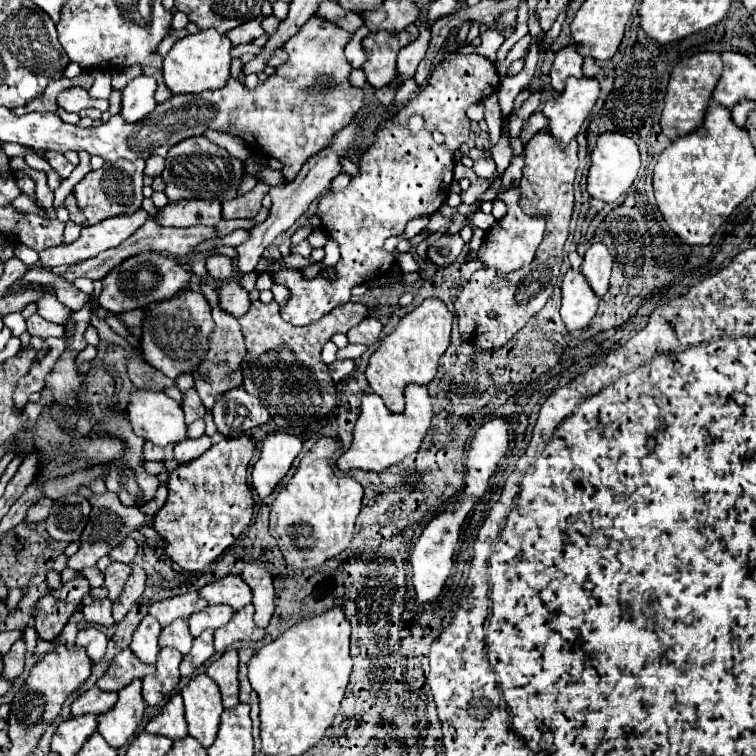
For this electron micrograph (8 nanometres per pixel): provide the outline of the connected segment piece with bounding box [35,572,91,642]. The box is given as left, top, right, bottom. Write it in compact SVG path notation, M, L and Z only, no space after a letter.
M77 572L73 580L39 598L35 606L35 630L39 638L49 642L55 640L73 616L73 612L81 606L81 600L85 594L89 594L89 590L91 588L87 578L81 572Z

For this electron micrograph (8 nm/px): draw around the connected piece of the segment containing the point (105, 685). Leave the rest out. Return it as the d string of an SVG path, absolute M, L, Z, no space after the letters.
M125 648L113 658L107 672L97 680L97 686L107 692L111 692L111 690L117 692L123 686L127 686L131 680L143 678L151 672L155 672L155 664L141 662L129 648Z

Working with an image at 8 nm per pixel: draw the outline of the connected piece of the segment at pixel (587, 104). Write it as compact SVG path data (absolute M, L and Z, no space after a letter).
M567 78L565 90L557 98L543 104L541 112L549 120L549 134L557 140L561 150L565 150L567 144L577 136L583 120L595 106L597 96L599 82L595 78Z

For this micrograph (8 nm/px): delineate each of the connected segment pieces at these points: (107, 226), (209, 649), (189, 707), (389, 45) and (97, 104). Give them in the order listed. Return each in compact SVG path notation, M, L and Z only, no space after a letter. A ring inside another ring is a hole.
M137 210L127 218L107 218L107 222L99 222L95 226L83 228L81 236L71 244L61 244L51 250L39 252L39 260L45 268L61 266L61 264L77 264L87 258L97 256L103 250L119 246L125 238L129 238L143 222L149 218L145 210Z
M213 630L201 632L193 640L193 648L181 662L181 676L191 676L199 666L203 666L213 656Z
M197 674L181 688L181 696L185 700L185 720L189 724L189 734L209 748L219 728L219 714L223 712L217 682L207 674Z
M415 24L407 26L399 34L369 34L363 40L363 50L367 54L367 62L363 64L363 72L367 76L367 82L373 88L383 88L395 78L395 58L397 52L405 46L411 44L417 38L419 30Z
M67 88L57 96L57 106L65 112L81 112L87 108L97 108L101 112L107 112L109 102L107 100L91 100L85 88Z

